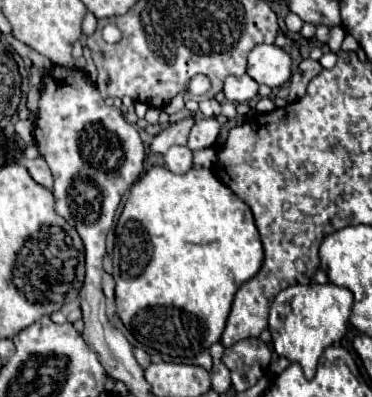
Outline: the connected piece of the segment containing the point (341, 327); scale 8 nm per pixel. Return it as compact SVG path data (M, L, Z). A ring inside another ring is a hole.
M326 283L310 285L292 285L280 291L270 307L268 329L272 333L272 347L280 357L300 363L308 379L314 377L318 359L326 347L342 339L348 327L348 317L352 311L352 291Z

